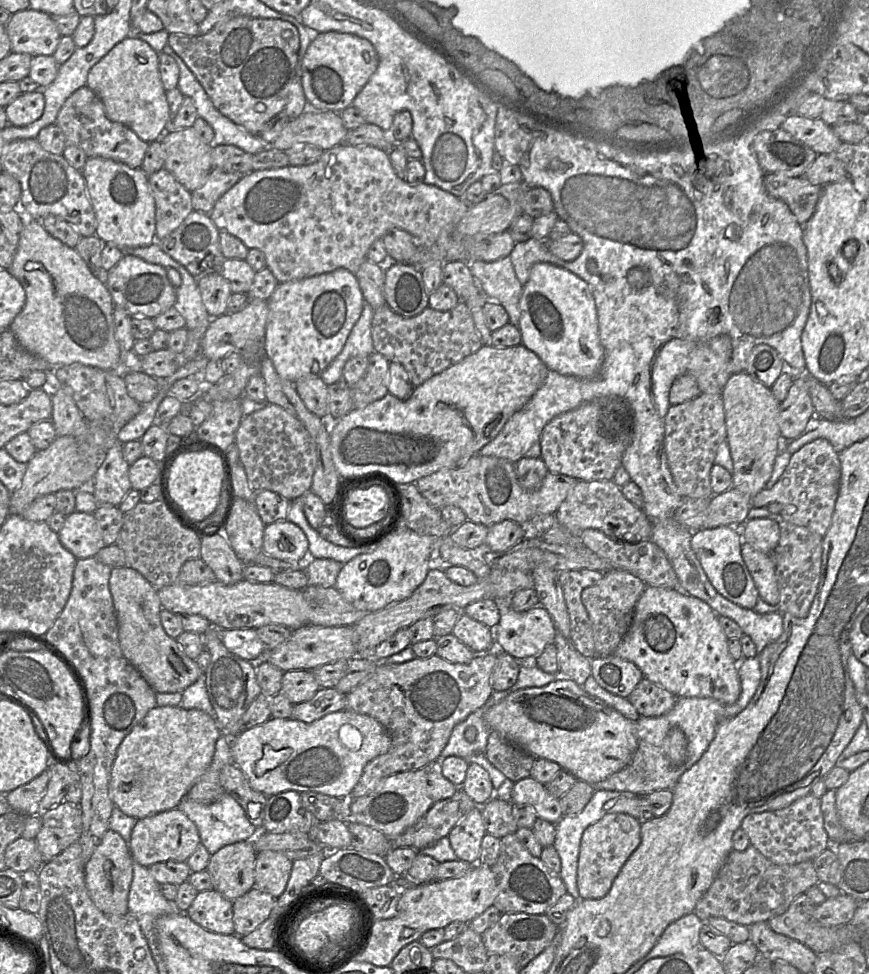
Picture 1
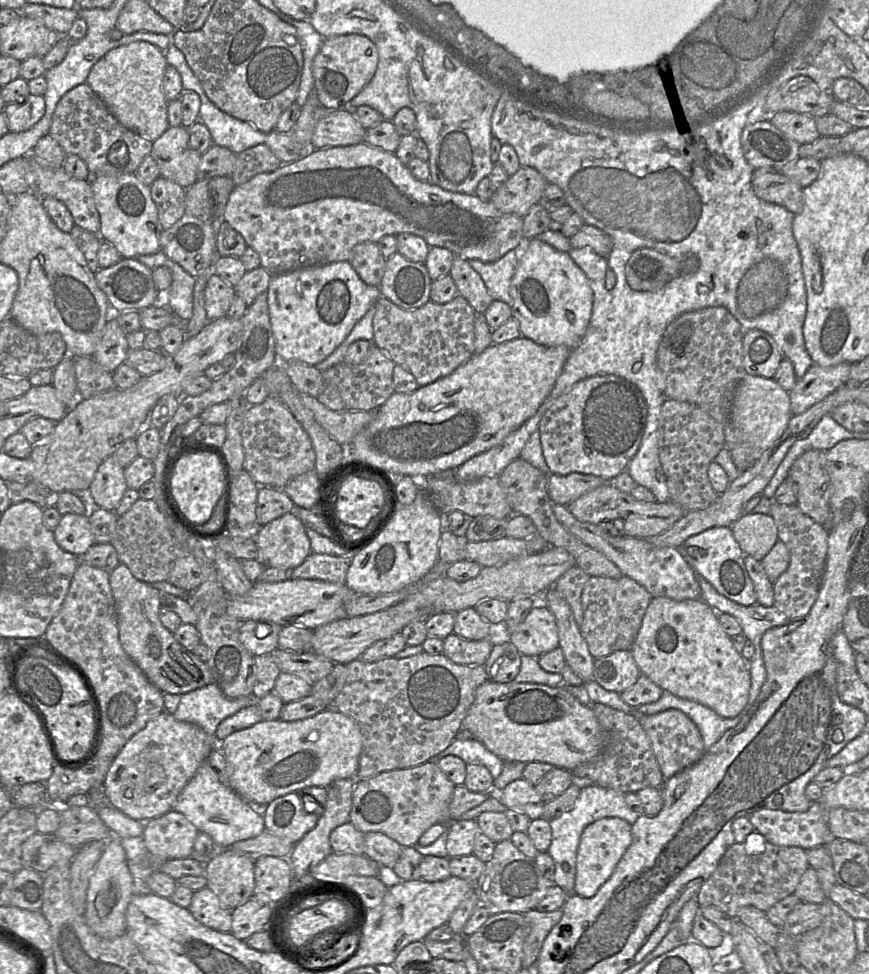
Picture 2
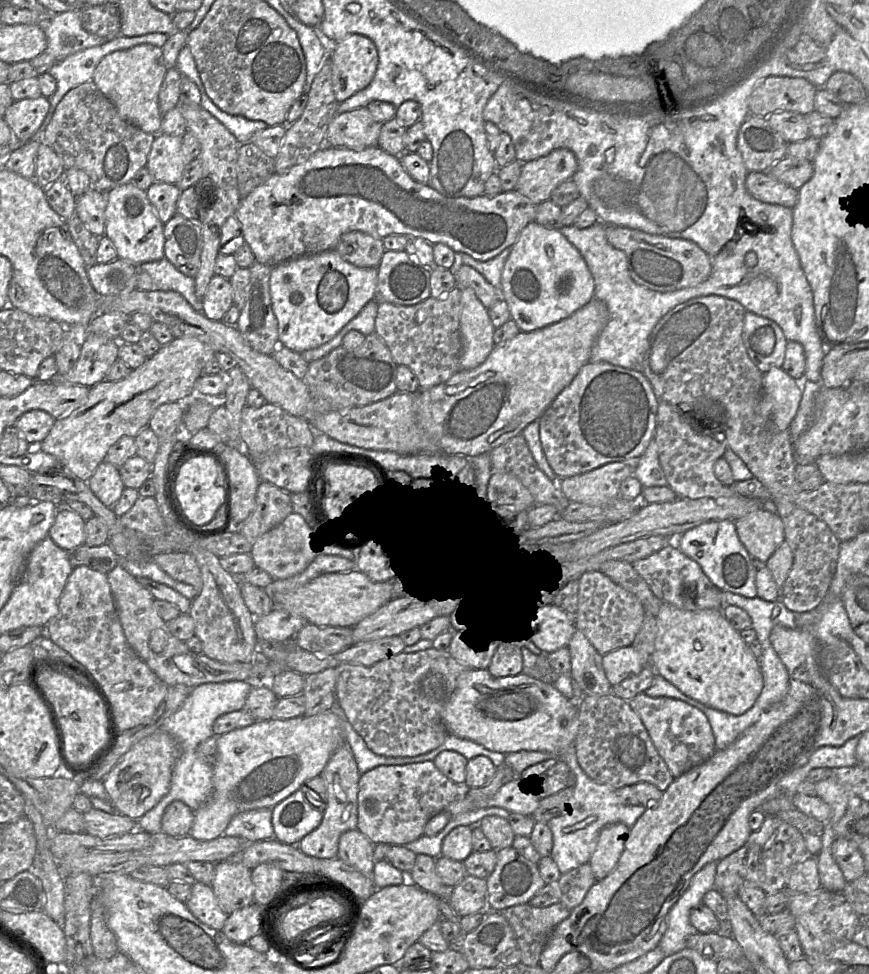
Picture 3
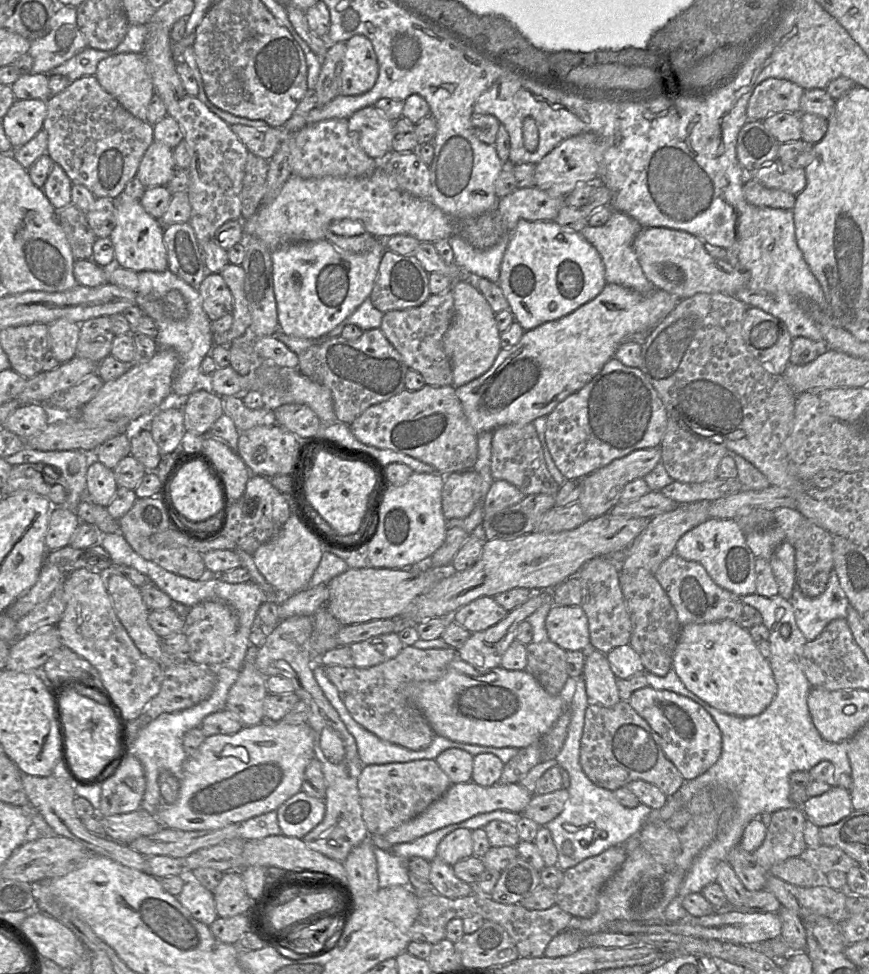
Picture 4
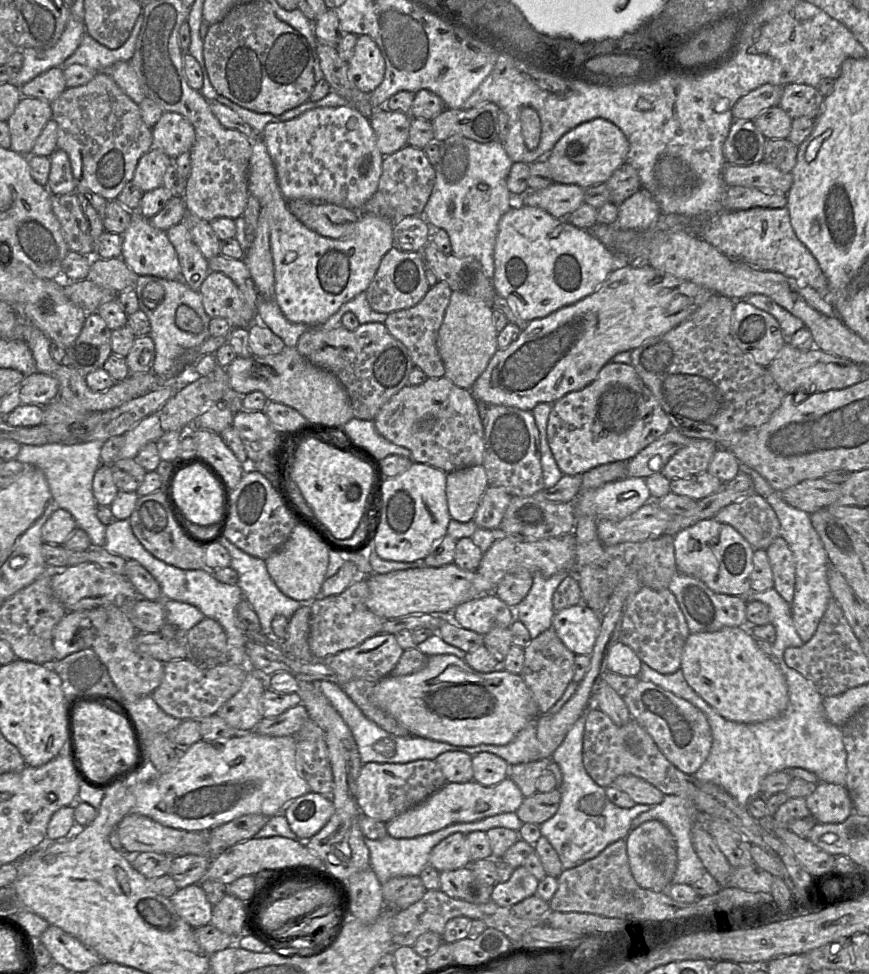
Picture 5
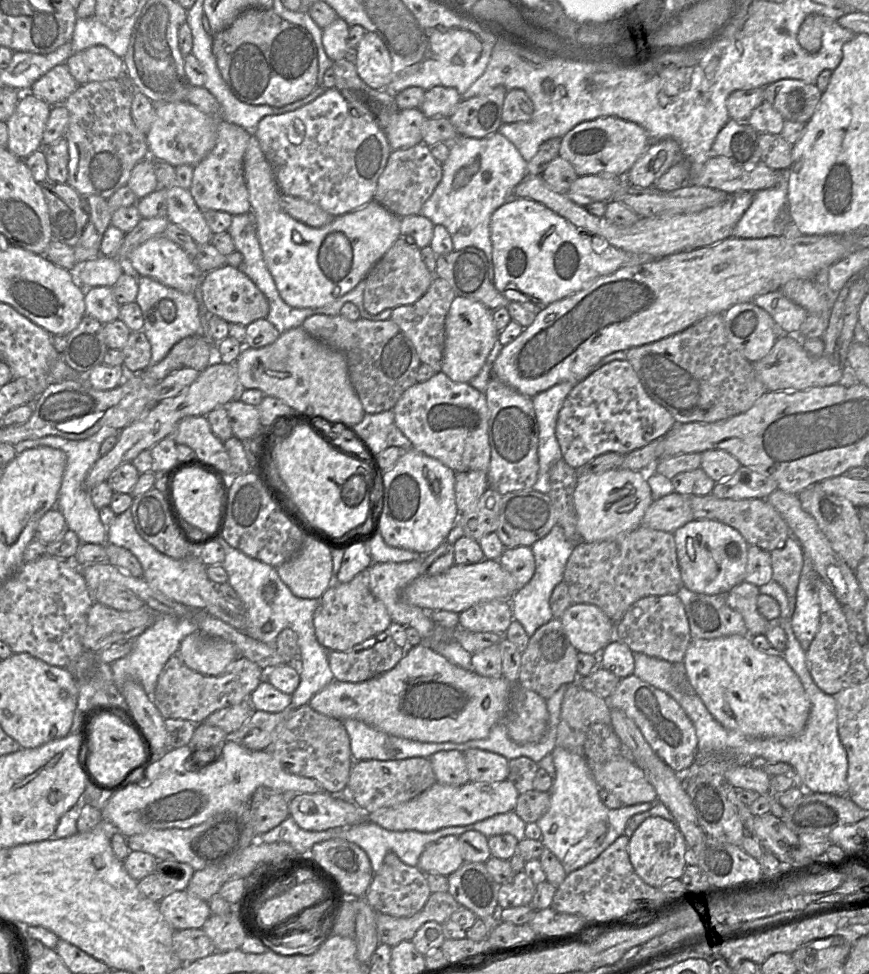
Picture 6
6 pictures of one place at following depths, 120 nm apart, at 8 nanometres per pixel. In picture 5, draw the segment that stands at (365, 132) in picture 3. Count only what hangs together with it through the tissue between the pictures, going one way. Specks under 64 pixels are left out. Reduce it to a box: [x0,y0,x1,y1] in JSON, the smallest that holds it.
[370,107,411,157]

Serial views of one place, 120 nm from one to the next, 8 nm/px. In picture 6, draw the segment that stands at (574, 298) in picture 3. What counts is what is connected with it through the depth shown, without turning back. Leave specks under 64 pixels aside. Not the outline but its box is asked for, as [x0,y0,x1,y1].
[490,198,654,309]

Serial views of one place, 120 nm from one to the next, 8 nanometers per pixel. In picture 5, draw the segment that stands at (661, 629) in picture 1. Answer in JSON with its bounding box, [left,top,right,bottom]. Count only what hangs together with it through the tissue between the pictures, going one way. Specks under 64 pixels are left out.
[680,627,789,723]

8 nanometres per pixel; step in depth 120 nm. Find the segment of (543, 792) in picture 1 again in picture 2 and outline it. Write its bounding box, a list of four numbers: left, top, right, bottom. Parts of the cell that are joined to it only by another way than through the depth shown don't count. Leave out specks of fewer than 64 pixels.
[496,779,545,821]

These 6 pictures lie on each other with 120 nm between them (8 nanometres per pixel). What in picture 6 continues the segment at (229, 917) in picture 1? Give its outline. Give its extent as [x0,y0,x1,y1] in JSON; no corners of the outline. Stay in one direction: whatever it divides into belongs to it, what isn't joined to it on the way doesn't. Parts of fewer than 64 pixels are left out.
[158,890,211,930]

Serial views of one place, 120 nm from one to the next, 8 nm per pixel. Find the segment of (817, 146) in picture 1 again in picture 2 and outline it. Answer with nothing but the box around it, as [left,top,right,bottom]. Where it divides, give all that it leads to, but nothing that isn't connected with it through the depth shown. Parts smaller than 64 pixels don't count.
[769,111,820,145]

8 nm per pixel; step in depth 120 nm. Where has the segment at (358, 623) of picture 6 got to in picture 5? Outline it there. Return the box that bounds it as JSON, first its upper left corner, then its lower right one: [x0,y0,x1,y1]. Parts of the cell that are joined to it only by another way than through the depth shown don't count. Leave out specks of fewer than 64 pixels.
[309,575,384,660]

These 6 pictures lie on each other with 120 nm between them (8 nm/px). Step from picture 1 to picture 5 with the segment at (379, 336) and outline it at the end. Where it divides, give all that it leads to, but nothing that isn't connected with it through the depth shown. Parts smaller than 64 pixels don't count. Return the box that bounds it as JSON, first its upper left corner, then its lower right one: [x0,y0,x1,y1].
[384,281,452,378]

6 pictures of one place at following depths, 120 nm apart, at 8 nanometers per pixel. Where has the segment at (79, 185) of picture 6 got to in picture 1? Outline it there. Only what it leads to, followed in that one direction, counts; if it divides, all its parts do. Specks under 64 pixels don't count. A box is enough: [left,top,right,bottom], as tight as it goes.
[55,85,149,169]

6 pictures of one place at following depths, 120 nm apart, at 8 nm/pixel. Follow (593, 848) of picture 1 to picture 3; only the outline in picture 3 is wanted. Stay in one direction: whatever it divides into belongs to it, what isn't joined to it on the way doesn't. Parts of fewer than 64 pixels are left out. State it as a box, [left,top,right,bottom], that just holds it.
[588,823,629,881]

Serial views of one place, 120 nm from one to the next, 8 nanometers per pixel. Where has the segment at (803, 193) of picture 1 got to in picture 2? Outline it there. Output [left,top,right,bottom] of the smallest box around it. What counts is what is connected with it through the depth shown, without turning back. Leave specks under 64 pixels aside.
[752,169,803,215]

